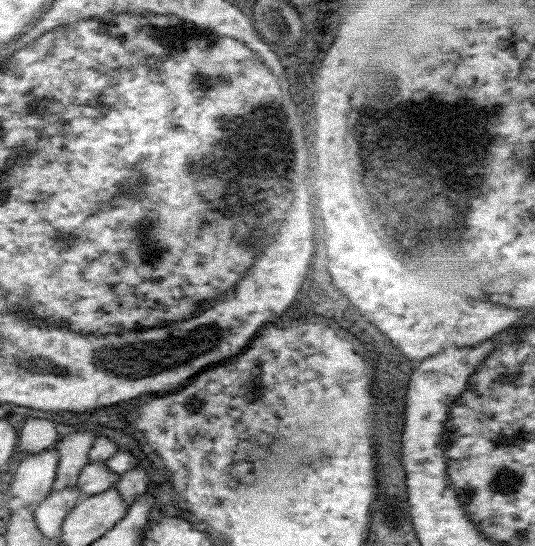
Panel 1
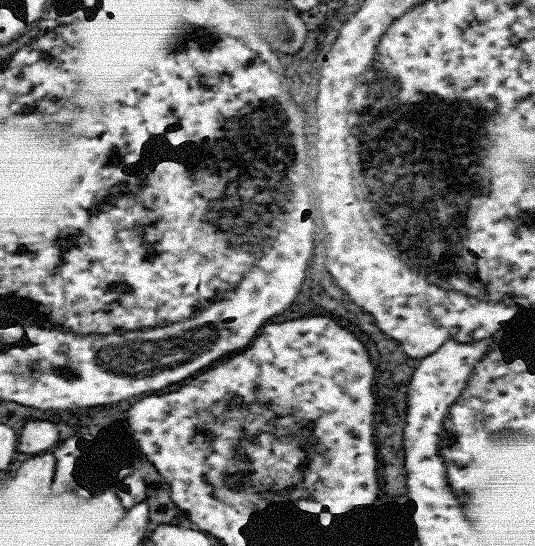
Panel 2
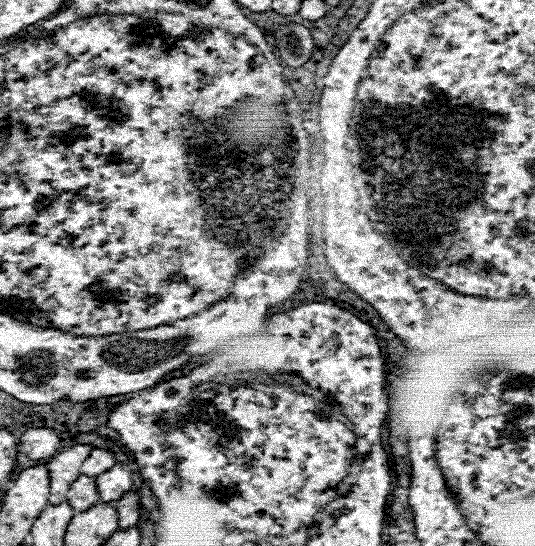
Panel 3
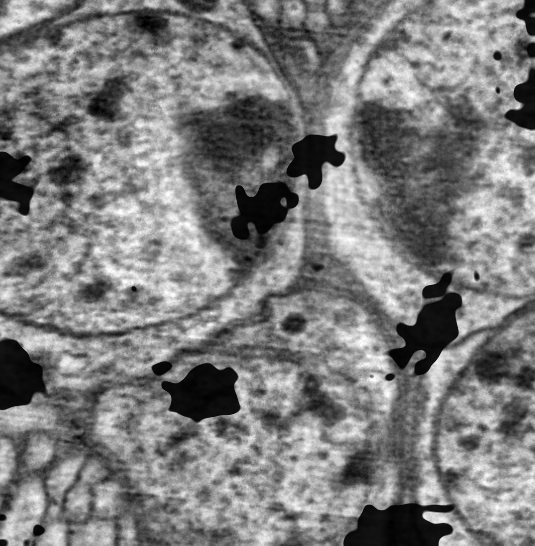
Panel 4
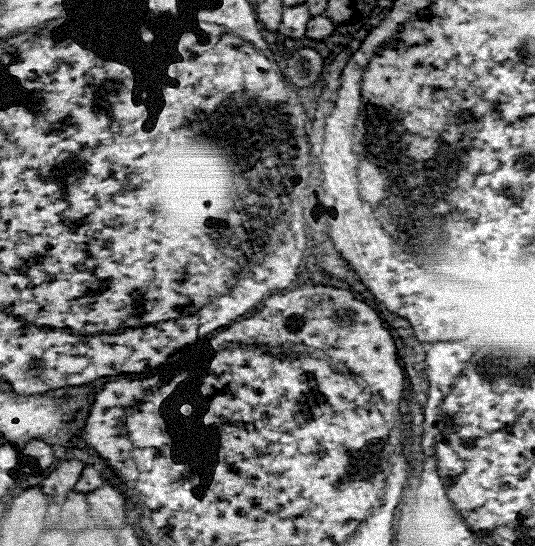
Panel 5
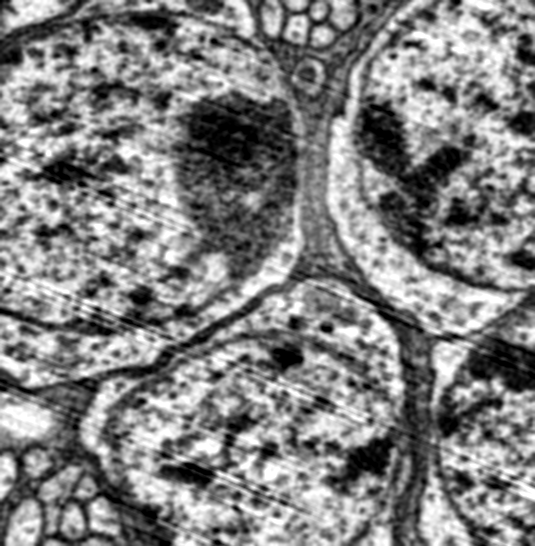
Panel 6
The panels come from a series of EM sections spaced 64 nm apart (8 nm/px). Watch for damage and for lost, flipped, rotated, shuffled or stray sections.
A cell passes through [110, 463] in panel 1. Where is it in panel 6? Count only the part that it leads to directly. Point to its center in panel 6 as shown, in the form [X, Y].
[105, 520]

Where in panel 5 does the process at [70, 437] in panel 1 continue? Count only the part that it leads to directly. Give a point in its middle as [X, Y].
[60, 483]

